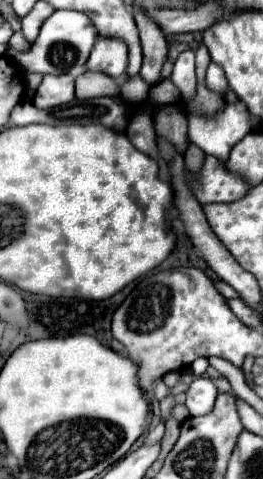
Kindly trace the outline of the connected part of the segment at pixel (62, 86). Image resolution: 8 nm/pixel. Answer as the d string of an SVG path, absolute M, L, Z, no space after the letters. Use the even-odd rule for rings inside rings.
M45 75L31 103L37 105L37 109L51 109L73 101L73 97L75 93L71 75Z

